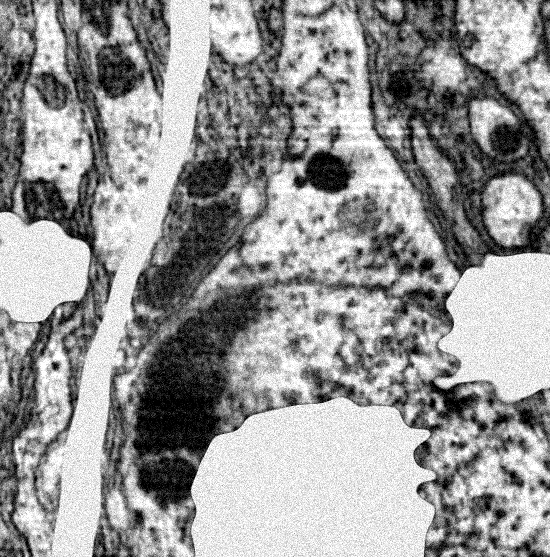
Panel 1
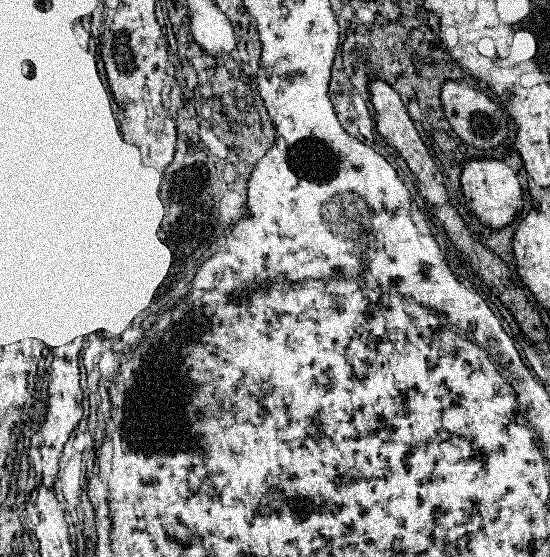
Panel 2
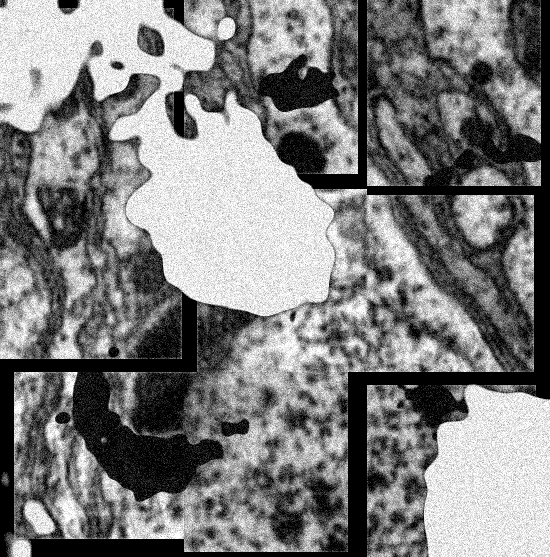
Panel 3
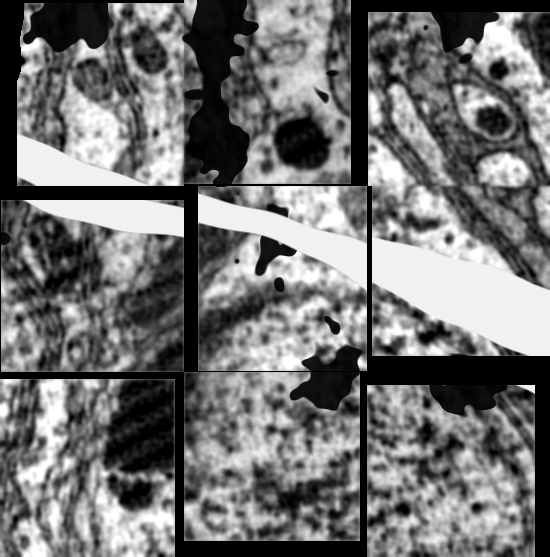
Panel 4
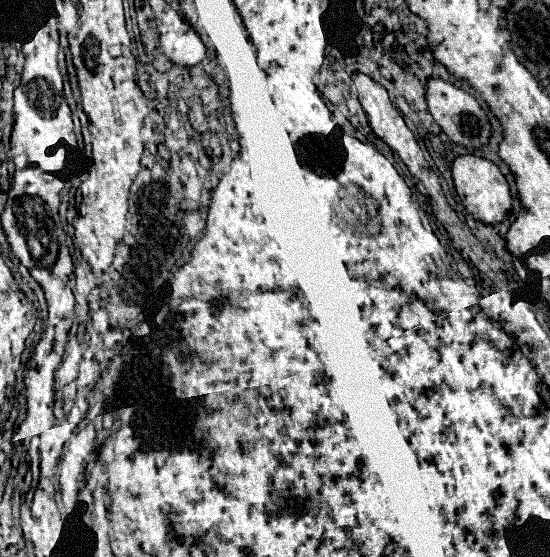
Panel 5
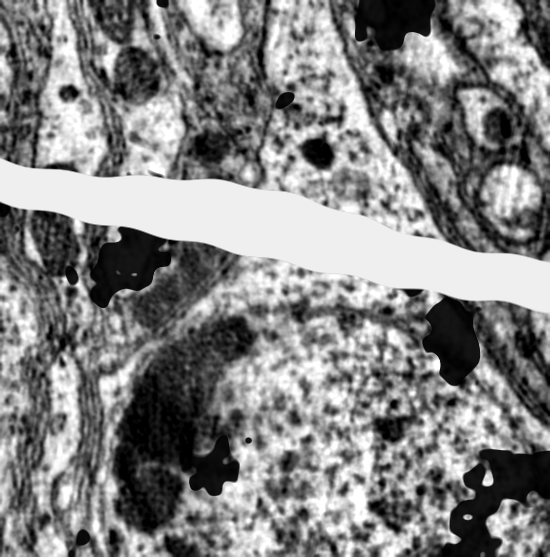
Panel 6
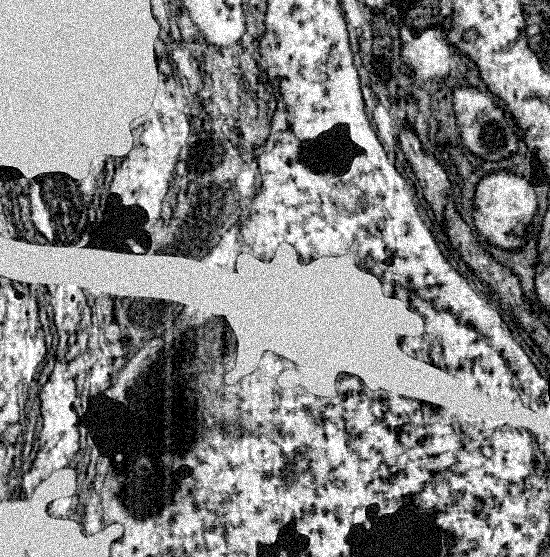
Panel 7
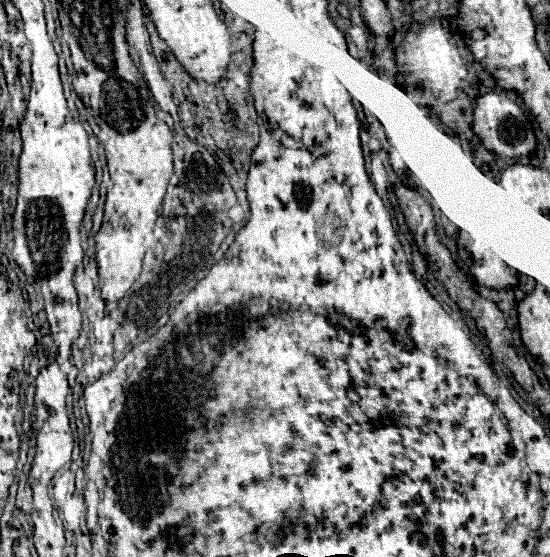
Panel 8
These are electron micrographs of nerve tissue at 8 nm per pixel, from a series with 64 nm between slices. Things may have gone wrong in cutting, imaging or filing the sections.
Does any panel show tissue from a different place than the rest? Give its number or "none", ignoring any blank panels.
none

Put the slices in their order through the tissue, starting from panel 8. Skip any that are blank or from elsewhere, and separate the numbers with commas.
8, 6, 7, 1, 3, 4, 2, 5

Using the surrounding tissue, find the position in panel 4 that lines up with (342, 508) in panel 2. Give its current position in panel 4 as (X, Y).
(332, 497)

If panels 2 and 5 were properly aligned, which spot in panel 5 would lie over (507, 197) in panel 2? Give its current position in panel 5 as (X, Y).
(499, 199)

